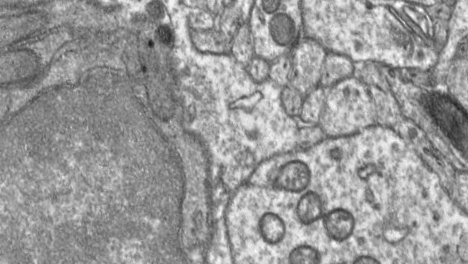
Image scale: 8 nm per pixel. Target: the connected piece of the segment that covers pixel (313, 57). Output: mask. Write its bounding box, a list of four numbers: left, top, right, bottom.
[289,38,326,97]

